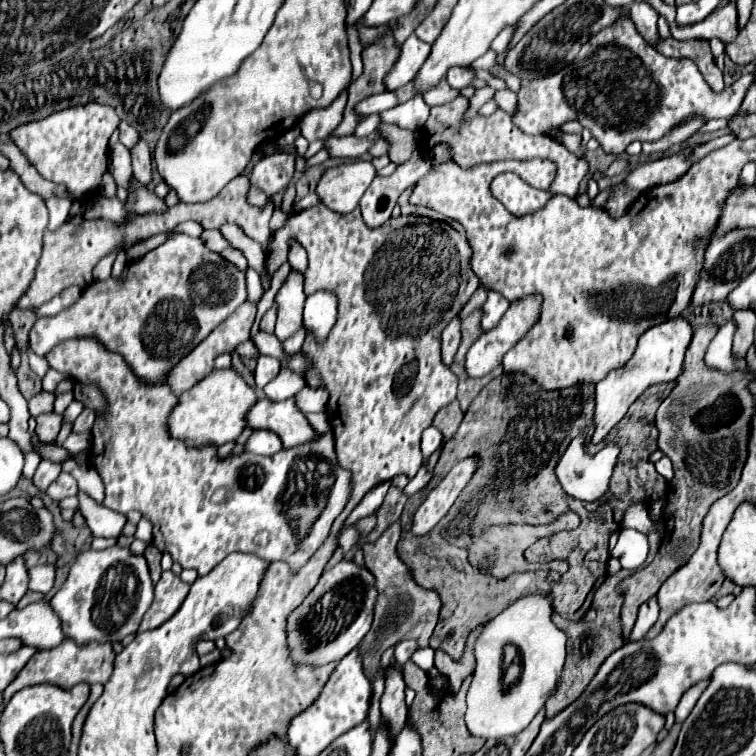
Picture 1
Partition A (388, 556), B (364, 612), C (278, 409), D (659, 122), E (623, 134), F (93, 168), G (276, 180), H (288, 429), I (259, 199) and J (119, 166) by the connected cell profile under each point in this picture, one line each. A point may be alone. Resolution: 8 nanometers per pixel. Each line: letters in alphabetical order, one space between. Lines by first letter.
A
B
C H
D E
F
G
I
J

